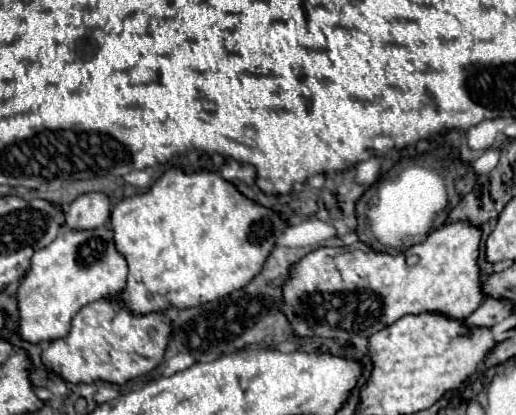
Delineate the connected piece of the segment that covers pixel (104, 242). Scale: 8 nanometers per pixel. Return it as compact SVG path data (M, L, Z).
M63 227L55 241L33 255L31 269L17 291L21 337L31 343L63 339L69 333L73 315L81 307L121 291L125 287L125 279L127 263L117 251L113 231L109 231L109 227L89 231L69 231L69 227Z

